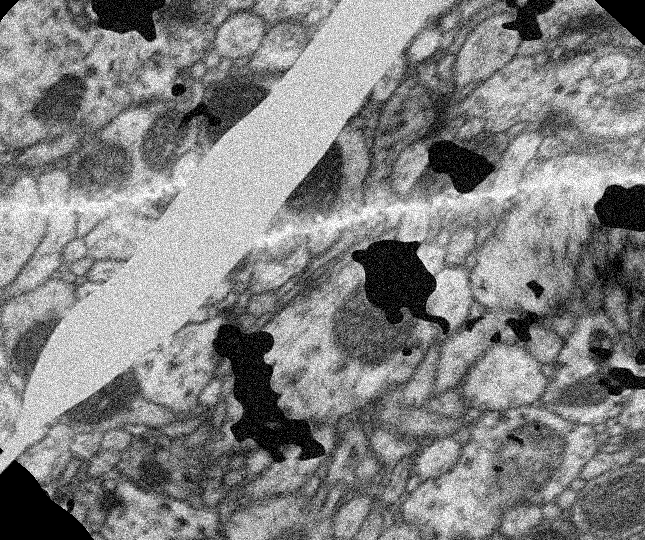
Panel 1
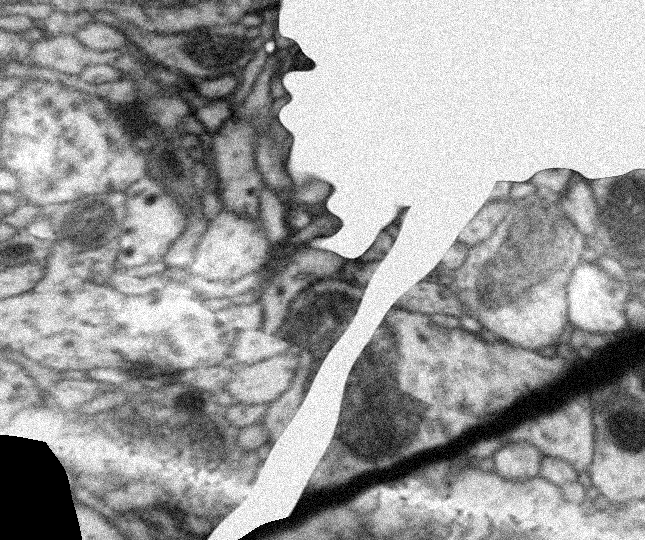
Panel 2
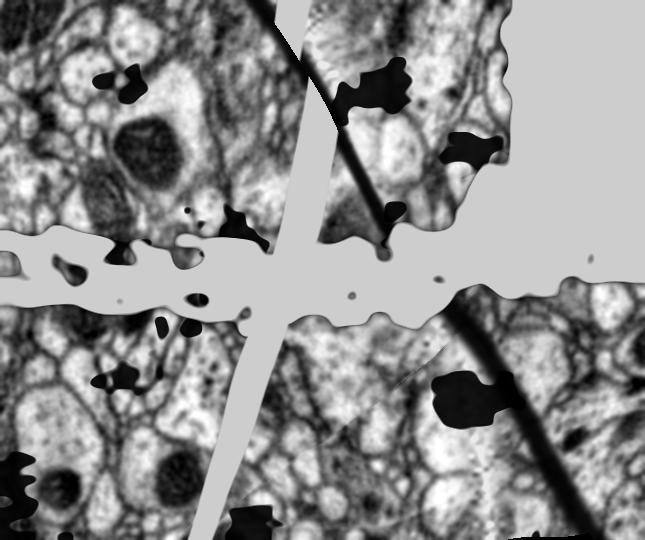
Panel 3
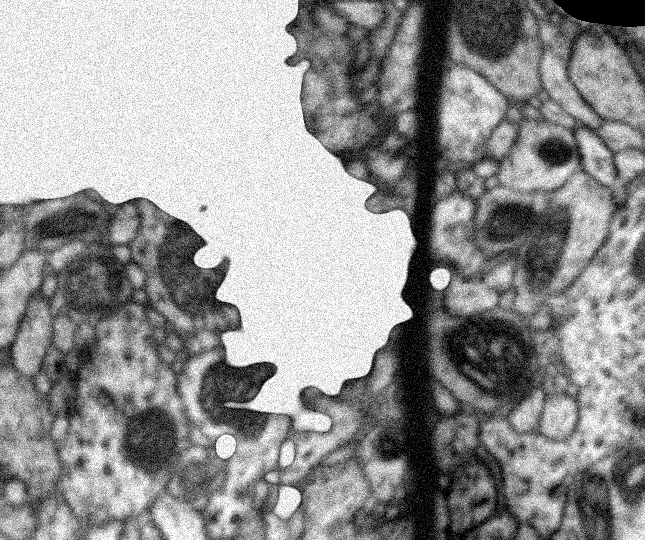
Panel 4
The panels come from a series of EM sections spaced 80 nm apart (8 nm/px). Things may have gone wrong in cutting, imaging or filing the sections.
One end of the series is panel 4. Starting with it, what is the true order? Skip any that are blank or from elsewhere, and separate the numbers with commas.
4, 1, 3, 2

